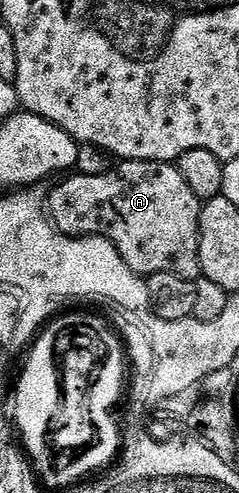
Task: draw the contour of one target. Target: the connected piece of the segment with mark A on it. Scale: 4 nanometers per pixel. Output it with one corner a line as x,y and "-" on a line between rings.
120,161
113,171
101,175
69,174
49,195
46,195
46,214
53,227
61,235
81,239
87,235
100,235
122,253
122,261
130,265
134,273
142,277
154,273
178,273
193,281
201,278
200,273
200,209
202,201
186,180
182,178
179,166
171,163
150,161

